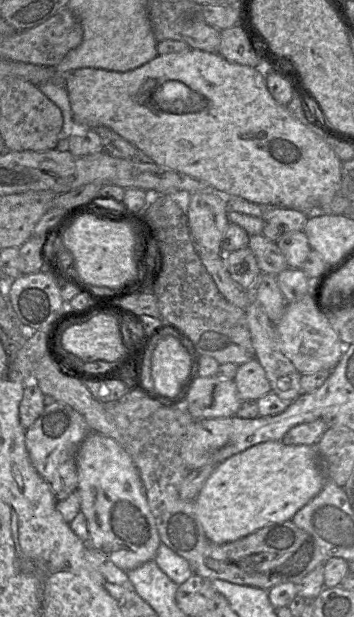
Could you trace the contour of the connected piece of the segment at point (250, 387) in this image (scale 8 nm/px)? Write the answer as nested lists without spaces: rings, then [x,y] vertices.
[[[255,358],[238,367],[234,382],[242,401],[258,400],[271,391],[266,373]]]

